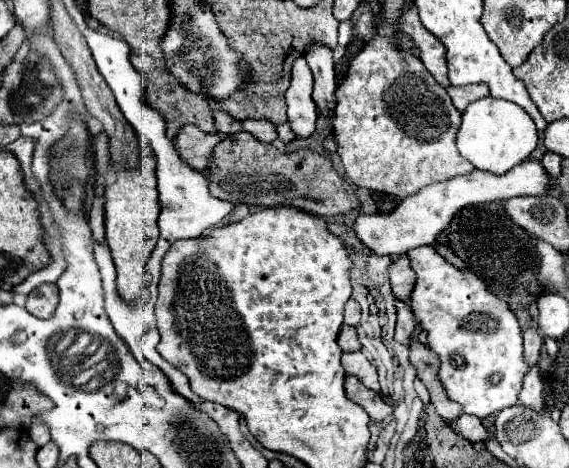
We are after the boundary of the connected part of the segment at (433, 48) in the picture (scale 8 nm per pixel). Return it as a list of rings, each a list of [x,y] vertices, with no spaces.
[[[433,35],[421,37],[417,41],[419,59],[427,67],[427,71],[435,77],[437,83],[447,87],[447,67],[445,67],[445,47]]]

